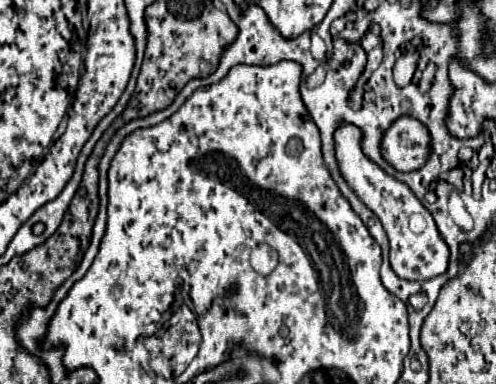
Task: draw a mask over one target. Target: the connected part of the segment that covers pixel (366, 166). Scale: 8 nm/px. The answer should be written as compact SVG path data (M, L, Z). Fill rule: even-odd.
M354 125L340 127L334 133L336 159L338 159L338 165L340 165L340 171L346 179L346 183L366 203L366 207L372 209L376 213L376 217L382 221L382 227L390 239L390 265L392 265L394 273L406 281L426 281L436 275L442 275L448 269L450 249L446 247L446 241L442 239L440 231L436 229L432 215L416 199L416 195L410 191L408 185L386 175L376 163L372 163L370 159L366 159L362 155L360 137L362 137L362 133L358 127L354 127ZM410 215L424 215L422 231L416 233L410 229Z

